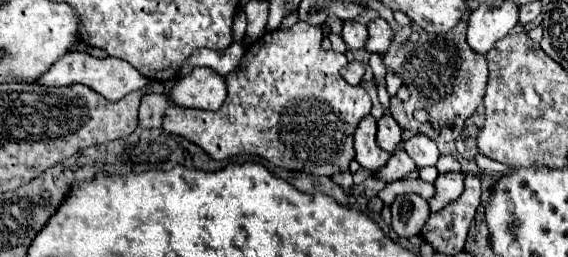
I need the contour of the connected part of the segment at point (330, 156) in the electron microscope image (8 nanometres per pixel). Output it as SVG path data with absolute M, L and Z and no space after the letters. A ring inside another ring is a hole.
M301 20L291 30L277 28L263 34L247 48L241 68L225 77L227 100L221 110L205 112L171 104L163 120L163 130L197 144L213 160L225 160L237 154L253 154L279 168L305 172L309 176L333 176L347 172L349 162L355 158L353 134L359 122L371 112L371 98L361 86L351 86L341 78L339 70L347 64L345 54L325 52L321 48L321 40L323 30L307 26Z

